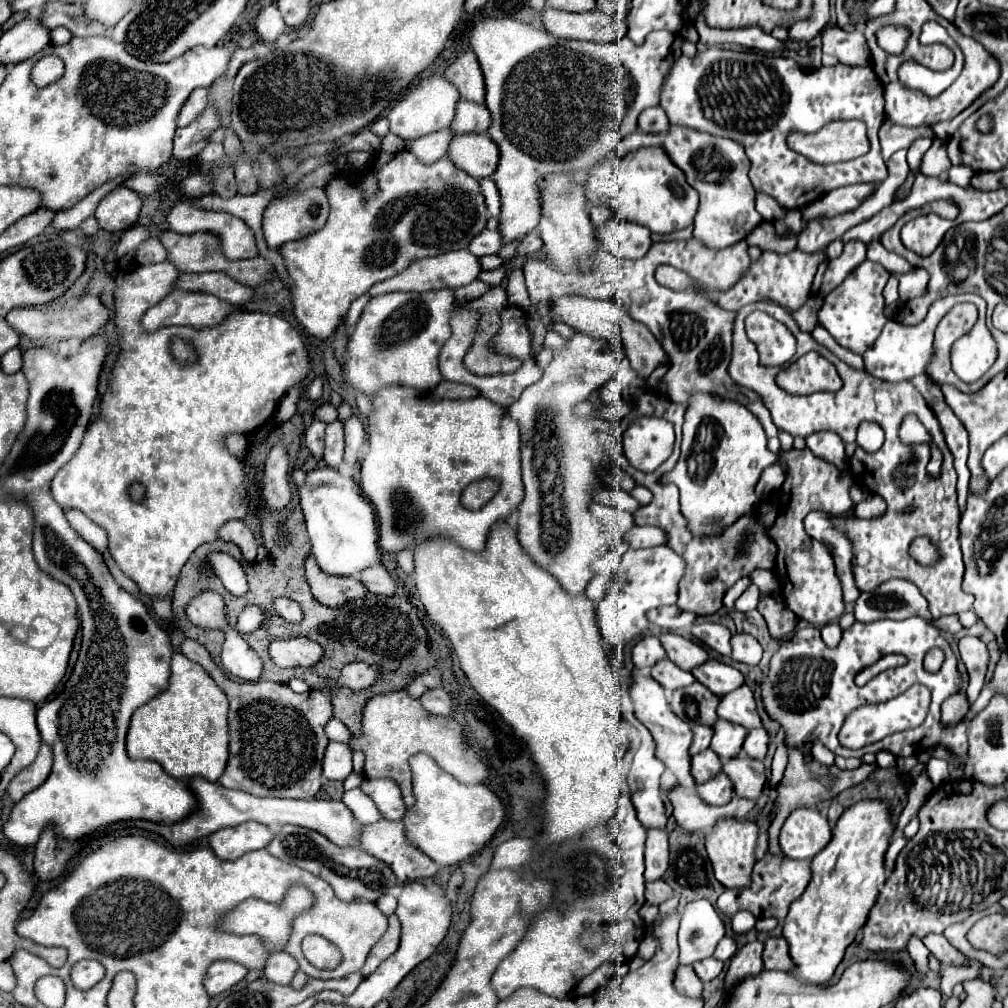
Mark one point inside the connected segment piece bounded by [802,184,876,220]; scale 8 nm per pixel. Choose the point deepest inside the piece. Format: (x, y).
(847, 198)

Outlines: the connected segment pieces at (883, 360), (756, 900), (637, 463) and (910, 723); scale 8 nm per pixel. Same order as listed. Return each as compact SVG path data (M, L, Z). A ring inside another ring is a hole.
M958 294L958 296L946 296L946 298L936 300L930 306L925 319L920 324L916 324L916 326L902 326L898 322L886 324L884 330L882 330L882 334L874 342L874 346L864 352L866 372L872 374L872 376L876 376L876 378L890 380L890 382L908 380L908 378L912 378L916 374L924 374L926 364L928 364L928 360L932 356L932 340L934 340L936 324L958 302L972 302L972 304L976 304L978 312L986 312L986 302L980 296L976 296L976 294Z
M766 852L766 856L756 862L756 868L752 872L752 884L748 888L734 888L734 890L726 890L716 906L722 914L726 916L734 916L738 910L750 910L752 914L756 914L756 918L778 918L784 920L788 914L788 906L802 896L804 888L808 886L810 880L810 864L812 860L788 860L782 856L776 856L772 852Z
M654 416L632 420L624 434L622 446L630 466L642 472L654 472L672 454L674 428L668 420Z
M913 686L909 688L902 696L896 696L884 704L870 704L870 706L860 706L856 710L852 710L838 734L838 740L844 748L864 748L868 744L874 744L894 732L902 732L908 728L914 728L918 724L922 724L925 720L929 705L931 702L931 693L925 686Z

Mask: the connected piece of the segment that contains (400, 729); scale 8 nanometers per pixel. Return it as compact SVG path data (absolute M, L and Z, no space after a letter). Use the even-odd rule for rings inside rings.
M406 690L388 692L374 696L368 700L362 712L362 732L356 738L356 748L364 752L366 764L364 774L368 778L392 778L398 782L404 794L404 802L410 806L412 798L412 784L410 784L410 766L408 758L412 754L424 752L438 762L448 774L464 784L480 784L488 776L488 768L482 764L478 754L466 746L464 728L446 716L434 716L426 712L416 698L410 698Z

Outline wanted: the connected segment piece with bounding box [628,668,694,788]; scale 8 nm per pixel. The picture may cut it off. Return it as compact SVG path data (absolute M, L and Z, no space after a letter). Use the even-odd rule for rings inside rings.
M634 668L632 670L632 688L628 690L628 696L634 704L636 720L650 730L650 734L656 742L656 758L664 762L664 766L676 776L680 786L694 788L694 778L690 774L690 754L688 754L688 746L692 742L692 732L686 722L682 722L678 716L674 716L664 688L654 678L648 678L648 676L640 674L640 670Z

